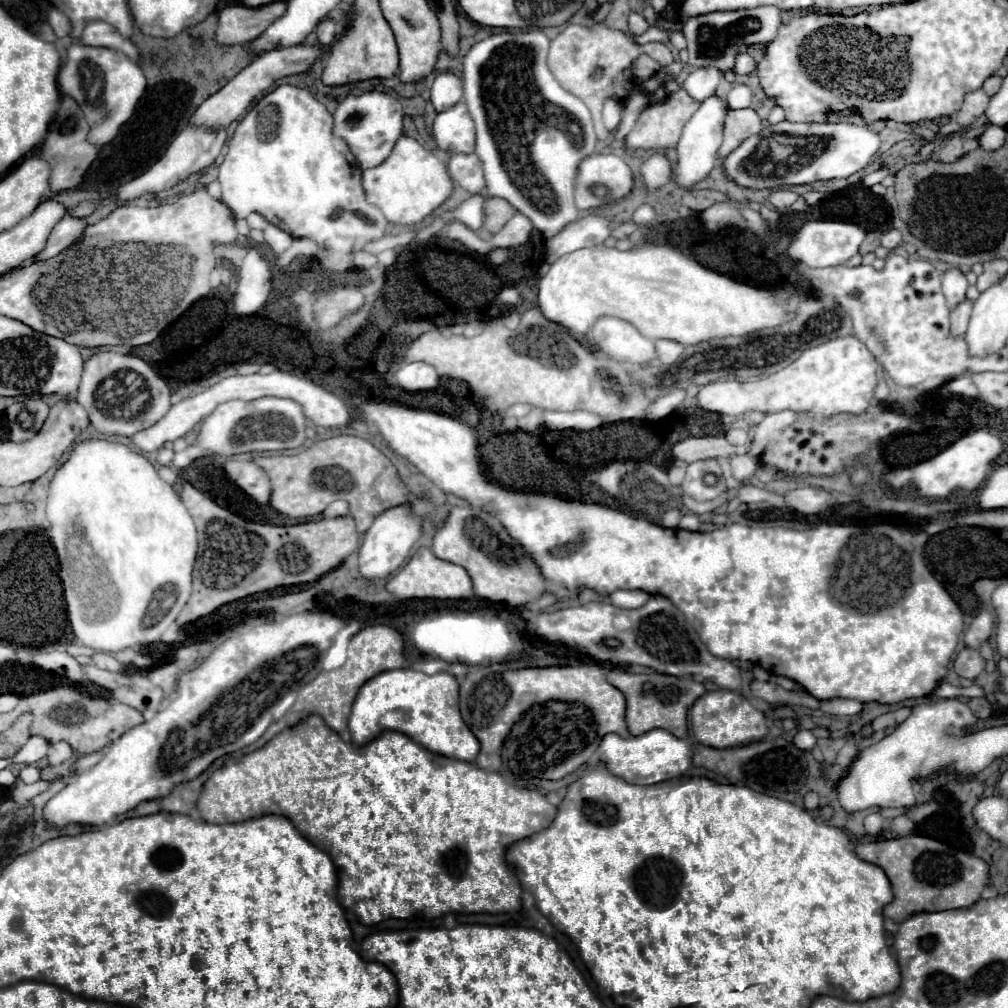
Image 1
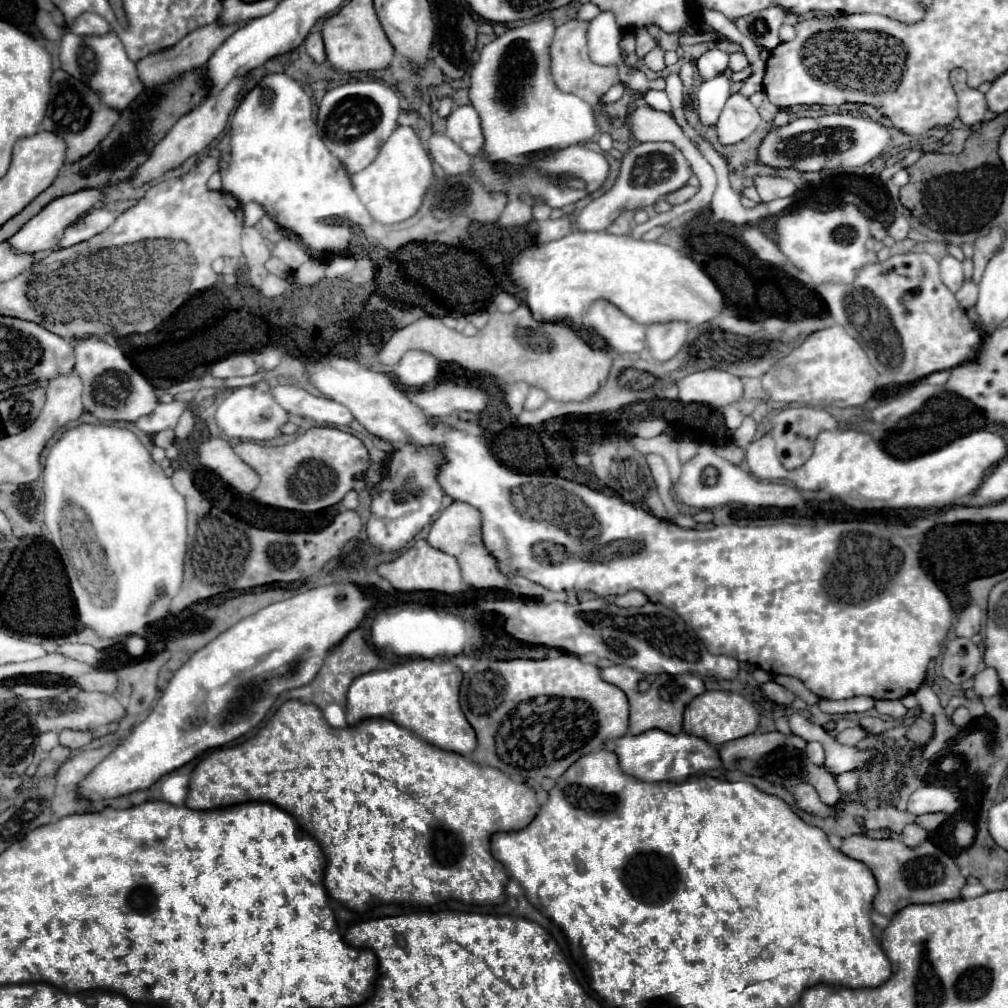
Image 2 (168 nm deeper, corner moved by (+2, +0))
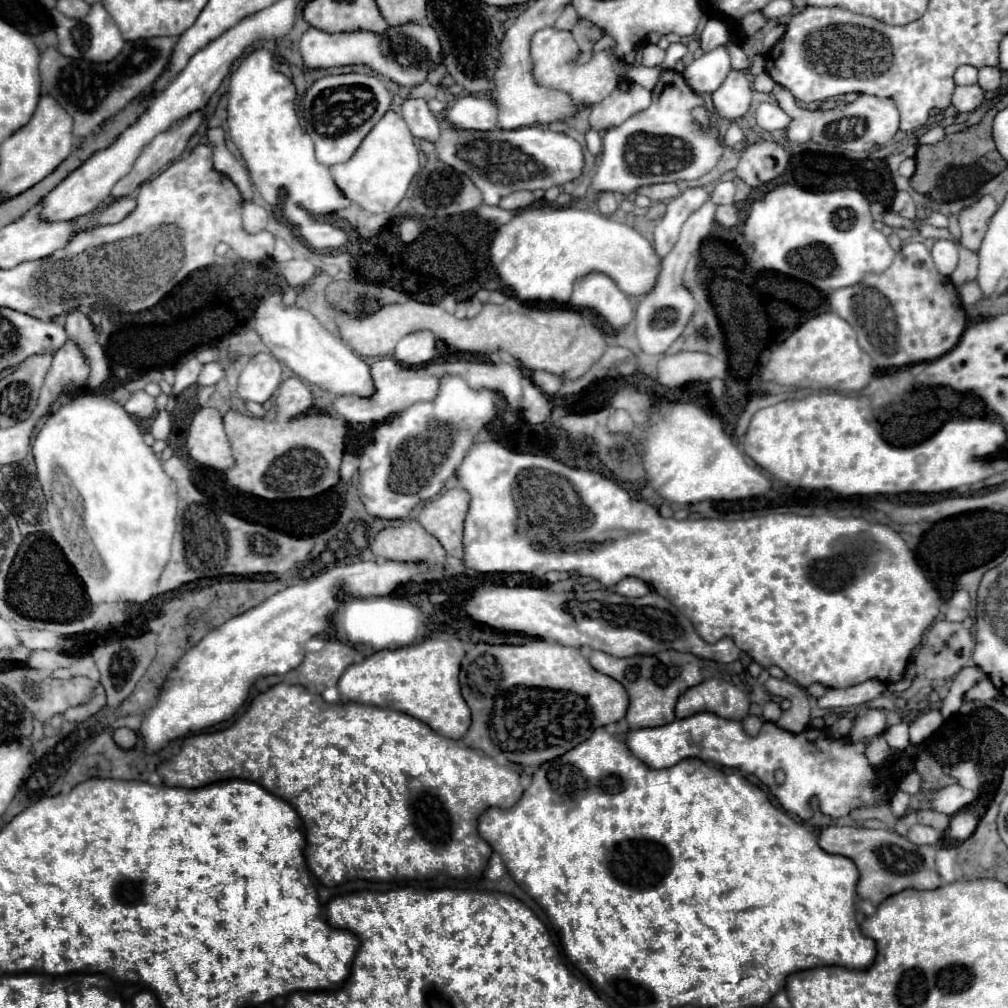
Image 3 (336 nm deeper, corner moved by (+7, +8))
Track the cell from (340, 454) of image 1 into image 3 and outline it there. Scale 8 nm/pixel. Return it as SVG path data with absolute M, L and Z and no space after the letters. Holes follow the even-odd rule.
M297 376L281 384L273 420L229 410L223 422L235 458L235 464L225 470L225 478L237 490L265 500L291 500L317 496L339 482L345 424L329 414L311 412L311 392Z

